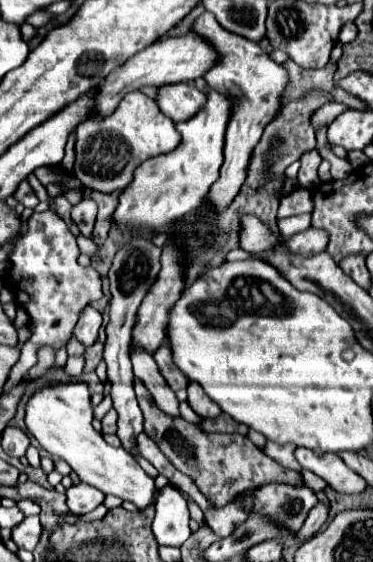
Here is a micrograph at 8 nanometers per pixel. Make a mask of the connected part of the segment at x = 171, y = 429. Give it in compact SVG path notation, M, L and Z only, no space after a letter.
M135 377L135 393L145 417L145 433L159 445L161 453L175 465L175 469L193 479L193 483L201 489L201 493L209 497L211 505L225 507L229 501L233 501L233 497L239 497L245 489L267 485L271 481L289 481L289 483L301 481L299 473L277 465L271 457L259 451L245 435L205 433L197 425L185 421L183 417L169 417L167 413L161 413L151 393L145 389L145 385L141 385L141 381L137 381L137 377Z

